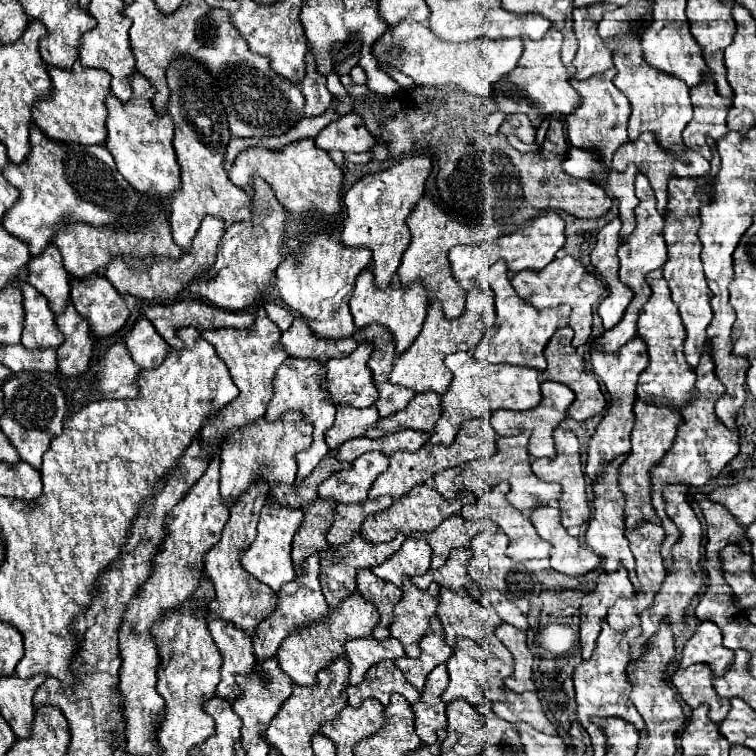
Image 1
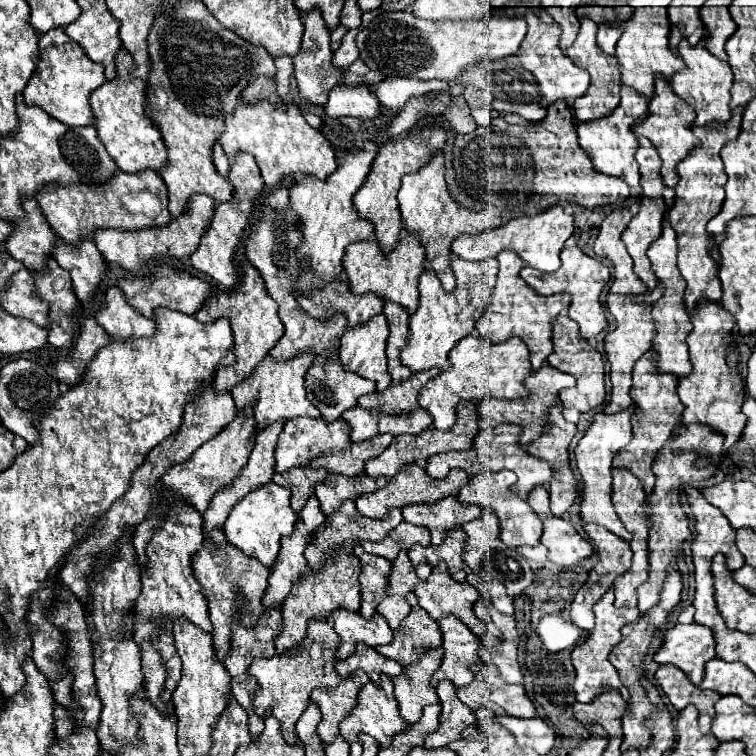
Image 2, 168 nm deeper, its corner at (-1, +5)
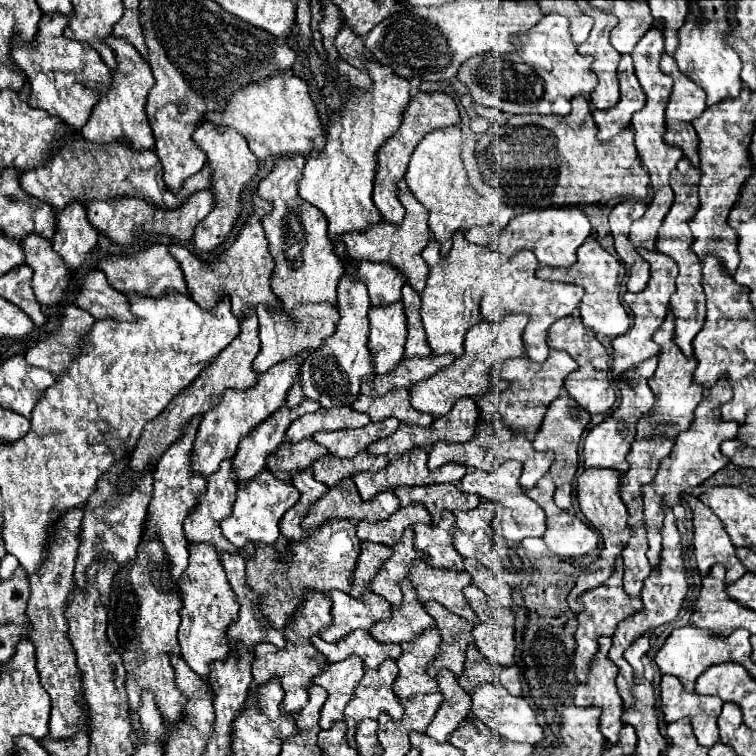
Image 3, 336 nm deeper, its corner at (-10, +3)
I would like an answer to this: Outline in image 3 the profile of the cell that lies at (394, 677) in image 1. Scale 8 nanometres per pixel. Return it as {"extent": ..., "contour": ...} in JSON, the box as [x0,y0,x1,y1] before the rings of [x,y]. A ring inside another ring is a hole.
{"extent":[312,632,402,668],"contour":[[[350,632],[350,636],[344,636],[338,640],[338,644],[330,644],[320,636],[312,636],[312,644],[328,658],[328,662],[340,662],[350,654],[358,654],[368,668],[378,668],[378,664],[382,664],[386,658],[396,660],[402,654],[398,644],[382,644],[374,640],[370,632]]]}

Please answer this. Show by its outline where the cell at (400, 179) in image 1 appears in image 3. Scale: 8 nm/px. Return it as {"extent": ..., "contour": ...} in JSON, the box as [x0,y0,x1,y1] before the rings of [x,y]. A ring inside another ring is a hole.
{"extent":[374,92,460,224],"contour":[[[418,92],[406,106],[406,112],[402,112],[402,124],[398,128],[398,132],[394,136],[390,136],[390,140],[386,140],[386,144],[382,144],[382,148],[378,150],[378,174],[374,176],[374,204],[380,210],[382,218],[392,222],[392,224],[400,224],[402,216],[404,216],[404,206],[400,204],[396,192],[398,192],[398,180],[404,178],[404,172],[408,168],[408,160],[414,152],[414,148],[418,146],[418,142],[428,134],[434,132],[438,128],[448,128],[452,124],[460,124],[460,114],[456,108],[456,102],[444,94],[444,92]]]}

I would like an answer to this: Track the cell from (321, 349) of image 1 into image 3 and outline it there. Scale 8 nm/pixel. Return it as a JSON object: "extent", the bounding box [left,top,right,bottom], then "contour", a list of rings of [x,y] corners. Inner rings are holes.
{"extent":[358,260,406,306],"contour":[[[370,260],[360,262],[358,278],[368,286],[372,306],[392,304],[394,300],[400,300],[402,286],[406,284],[406,276],[402,276],[398,268],[394,268],[392,264],[378,264]]]}

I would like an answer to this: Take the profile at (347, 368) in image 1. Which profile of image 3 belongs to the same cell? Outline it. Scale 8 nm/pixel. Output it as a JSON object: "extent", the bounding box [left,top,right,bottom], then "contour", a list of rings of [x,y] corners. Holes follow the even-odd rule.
{"extent":[368,302,406,374],"contour":[[[402,302],[390,306],[370,308],[370,334],[368,348],[378,374],[390,372],[398,360],[402,360],[402,348],[406,342],[406,316]]]}

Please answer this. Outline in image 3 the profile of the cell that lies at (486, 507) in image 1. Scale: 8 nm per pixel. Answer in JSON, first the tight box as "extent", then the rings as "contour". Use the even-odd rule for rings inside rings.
{"extent":[458,460,546,548],"contour":[[[510,460],[492,472],[468,470],[466,476],[458,482],[460,490],[490,490],[490,494],[488,494],[490,500],[494,500],[500,508],[496,512],[500,516],[500,526],[502,526],[502,534],[504,534],[508,548],[516,548],[520,544],[520,540],[526,536],[542,536],[542,532],[546,530],[546,516],[544,516],[542,508],[534,500],[530,500],[524,494],[526,490],[522,490],[518,484],[520,472],[522,472],[522,464]]]}

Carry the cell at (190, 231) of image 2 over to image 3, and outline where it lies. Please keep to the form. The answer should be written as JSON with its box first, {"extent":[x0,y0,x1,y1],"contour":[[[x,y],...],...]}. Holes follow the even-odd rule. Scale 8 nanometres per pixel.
{"extent":[84,188,214,246],"contour":[[[204,188],[204,190],[194,192],[180,208],[174,208],[174,210],[156,208],[156,206],[148,204],[146,200],[138,200],[138,198],[88,200],[84,206],[86,206],[88,220],[94,228],[108,234],[108,238],[112,238],[118,244],[130,246],[130,244],[138,242],[140,238],[148,238],[150,234],[168,234],[178,240],[188,240],[194,234],[194,226],[202,220],[202,216],[206,216],[212,210],[212,204],[214,204],[212,192],[210,192],[210,188]]]}

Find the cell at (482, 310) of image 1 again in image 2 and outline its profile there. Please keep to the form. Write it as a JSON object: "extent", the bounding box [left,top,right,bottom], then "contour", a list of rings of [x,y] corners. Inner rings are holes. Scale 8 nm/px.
{"extent":[399,258,497,372],"contour":[[[453,258],[451,268],[457,278],[457,290],[447,292],[437,280],[433,270],[425,270],[419,276],[419,308],[409,318],[409,338],[399,358],[403,366],[411,372],[429,370],[433,366],[441,370],[449,370],[447,354],[449,350],[463,338],[475,334],[475,324],[479,322],[485,306],[489,304],[495,280],[497,280],[497,260],[489,258],[483,262],[465,262],[461,258]]]}

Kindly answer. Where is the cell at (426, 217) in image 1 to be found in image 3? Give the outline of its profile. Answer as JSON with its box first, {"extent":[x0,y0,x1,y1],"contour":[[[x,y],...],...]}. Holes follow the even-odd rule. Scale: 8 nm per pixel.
{"extent":[406,117,514,254],"contour":[[[464,117],[462,123],[450,128],[440,128],[430,134],[426,134],[420,144],[416,146],[408,170],[406,170],[406,184],[412,190],[414,198],[428,210],[428,226],[434,234],[434,238],[442,244],[440,252],[448,254],[452,248],[452,236],[458,230],[466,230],[470,226],[506,226],[508,220],[514,216],[512,208],[503,200],[504,192],[496,191],[490,186],[486,194],[478,194],[466,176],[466,168],[462,162],[462,150],[474,149],[476,138],[470,130],[470,118]]]}

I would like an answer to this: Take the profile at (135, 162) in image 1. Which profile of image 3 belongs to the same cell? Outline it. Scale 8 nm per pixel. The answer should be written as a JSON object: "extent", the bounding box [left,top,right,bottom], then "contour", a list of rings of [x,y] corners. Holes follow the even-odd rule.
{"extent":[80,36,154,150],"contour":[[[108,36],[106,46],[110,46],[114,50],[118,66],[112,72],[110,88],[94,104],[92,114],[86,122],[86,126],[80,130],[80,134],[92,142],[114,142],[114,140],[122,138],[122,140],[128,140],[134,150],[144,150],[144,148],[152,150],[154,136],[152,136],[152,128],[150,128],[146,112],[144,112],[146,96],[148,96],[150,88],[154,86],[154,76],[150,72],[150,66],[146,62],[146,58],[140,56],[140,52],[128,40]]]}

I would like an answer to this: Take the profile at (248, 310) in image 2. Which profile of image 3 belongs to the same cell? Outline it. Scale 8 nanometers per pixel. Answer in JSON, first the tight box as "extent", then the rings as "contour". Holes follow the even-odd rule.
{"extent":[168,214,280,318],"contour":[[[250,214],[246,218],[236,240],[228,248],[224,248],[220,252],[220,256],[216,256],[216,258],[198,258],[196,254],[192,254],[188,248],[184,248],[180,244],[170,244],[168,250],[178,260],[180,268],[184,272],[186,284],[188,284],[188,292],[190,292],[192,300],[200,304],[200,308],[204,308],[204,310],[212,308],[222,294],[230,296],[236,318],[248,316],[250,308],[256,308],[260,302],[268,304],[272,310],[280,308],[280,300],[272,292],[272,286],[270,286],[274,258],[270,256],[268,240],[264,236],[262,222],[256,214]]]}

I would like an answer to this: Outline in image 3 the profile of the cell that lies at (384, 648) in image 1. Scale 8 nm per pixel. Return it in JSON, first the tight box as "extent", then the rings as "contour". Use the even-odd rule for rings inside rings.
{"extent":[320,590,390,642],"contour":[[[370,590],[360,598],[352,598],[344,592],[330,592],[330,598],[332,624],[328,628],[322,628],[320,632],[320,638],[326,642],[338,642],[356,628],[370,630],[376,622],[390,616],[390,604]]]}

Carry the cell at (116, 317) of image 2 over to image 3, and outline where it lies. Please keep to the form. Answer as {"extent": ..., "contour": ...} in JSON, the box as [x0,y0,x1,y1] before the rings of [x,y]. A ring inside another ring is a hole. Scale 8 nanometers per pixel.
{"extent":[74,270,134,320],"contour":[[[90,270],[84,276],[80,290],[74,294],[74,304],[90,312],[96,320],[134,320],[134,316],[128,312],[126,298],[108,284],[102,270]]]}

